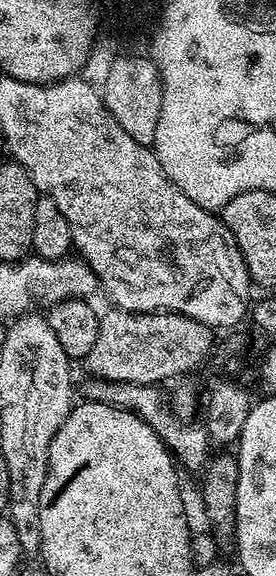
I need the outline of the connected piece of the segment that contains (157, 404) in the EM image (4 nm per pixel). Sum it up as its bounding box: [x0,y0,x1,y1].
[87,377,209,470]

